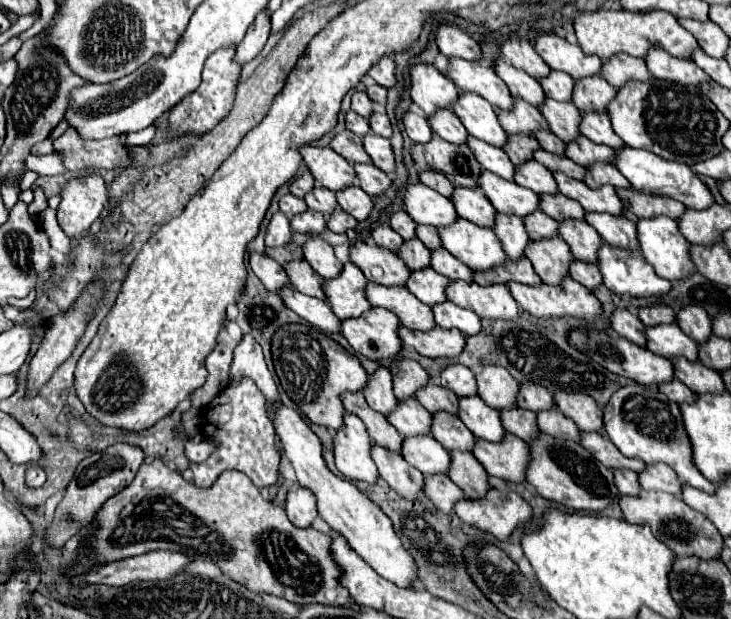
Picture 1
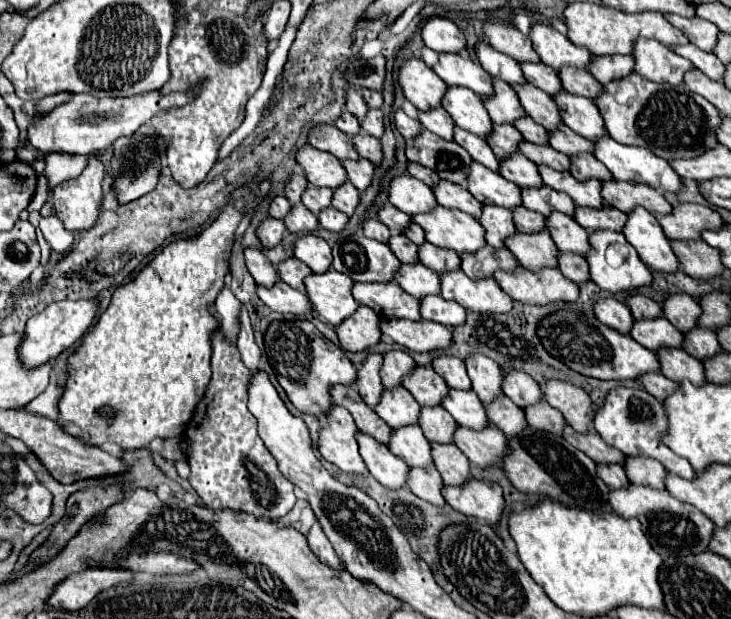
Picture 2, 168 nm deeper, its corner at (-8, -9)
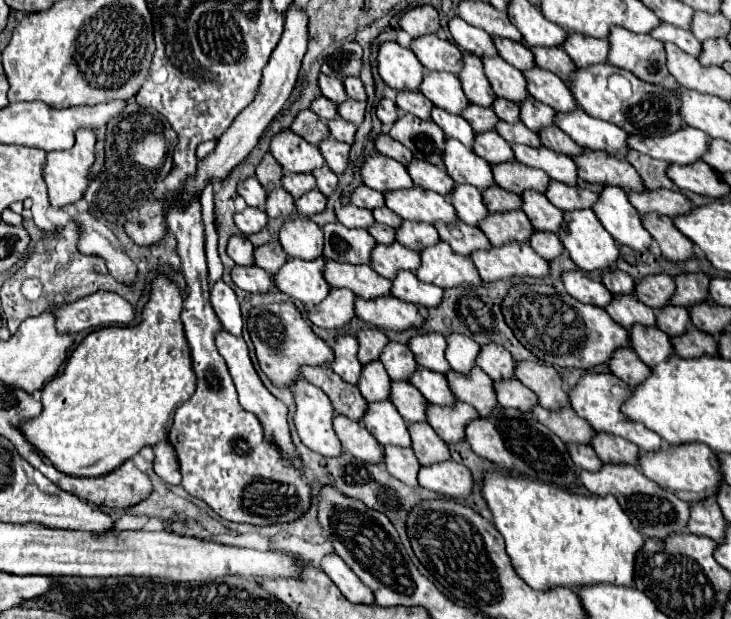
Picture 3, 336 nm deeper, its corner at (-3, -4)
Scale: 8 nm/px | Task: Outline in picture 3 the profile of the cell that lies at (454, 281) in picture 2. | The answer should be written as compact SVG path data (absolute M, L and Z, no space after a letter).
M438 242L434 246L428 246L420 252L420 266L416 270L416 276L422 282L436 284L440 288L452 288L456 284L480 284L480 276L470 262L470 258L460 256L452 252L450 244Z

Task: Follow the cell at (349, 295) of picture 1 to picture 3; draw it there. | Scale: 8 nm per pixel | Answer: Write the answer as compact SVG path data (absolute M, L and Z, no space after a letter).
M288 258L284 268L280 268L272 280L278 292L284 292L296 300L300 300L306 306L318 304L328 296L330 286L324 282L322 276L324 258L314 260L300 260L300 258Z

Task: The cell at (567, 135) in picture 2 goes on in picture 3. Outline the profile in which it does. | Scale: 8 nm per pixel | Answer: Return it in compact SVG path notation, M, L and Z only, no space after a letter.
M528 96L524 102L518 104L520 106L520 120L534 132L538 132L542 126L550 126L554 124L554 110L542 102L538 102L536 98Z

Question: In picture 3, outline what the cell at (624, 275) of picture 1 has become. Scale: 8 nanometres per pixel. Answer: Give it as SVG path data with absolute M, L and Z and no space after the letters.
M588 208L564 212L564 224L558 236L572 262L580 262L584 272L606 270L618 258L616 242Z

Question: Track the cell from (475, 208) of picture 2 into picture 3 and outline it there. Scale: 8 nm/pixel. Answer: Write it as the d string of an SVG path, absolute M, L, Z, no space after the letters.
M412 158L412 164L406 166L412 182L420 188L426 188L426 190L434 190L438 194L448 194L452 188L454 188L454 180L438 166L432 166L430 162L426 160L416 160Z

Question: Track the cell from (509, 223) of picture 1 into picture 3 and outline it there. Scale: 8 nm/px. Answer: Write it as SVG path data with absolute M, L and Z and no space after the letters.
M454 184L448 198L450 198L458 218L466 224L476 226L478 220L482 220L488 214L488 210L484 208L480 190L472 184Z

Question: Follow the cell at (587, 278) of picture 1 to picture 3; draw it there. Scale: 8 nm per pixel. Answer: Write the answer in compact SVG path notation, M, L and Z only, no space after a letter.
M532 232L530 236L530 246L544 258L544 260L552 260L556 256L560 256L562 252L562 244L558 240L558 236L554 232Z

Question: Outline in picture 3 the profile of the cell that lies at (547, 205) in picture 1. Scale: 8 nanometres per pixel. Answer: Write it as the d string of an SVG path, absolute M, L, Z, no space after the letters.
M518 160L492 164L492 174L498 186L516 194L522 194L524 190L544 192L544 188L550 182L546 172L540 172L538 168L528 168L526 164L520 164Z

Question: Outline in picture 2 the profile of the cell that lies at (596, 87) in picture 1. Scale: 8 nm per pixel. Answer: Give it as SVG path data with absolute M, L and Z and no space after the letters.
M561 69L559 75L561 75L561 83L567 93L587 97L591 101L595 101L597 97L605 93L603 85L587 69L583 71L581 69Z

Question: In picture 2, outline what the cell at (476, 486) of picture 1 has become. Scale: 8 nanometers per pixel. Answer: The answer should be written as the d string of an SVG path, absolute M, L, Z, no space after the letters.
M431 445L433 461L445 485L465 485L469 481L471 463L455 445Z

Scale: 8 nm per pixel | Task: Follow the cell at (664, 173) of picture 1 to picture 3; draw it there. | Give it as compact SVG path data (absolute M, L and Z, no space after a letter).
M574 108L572 112L556 112L556 126L582 148L602 150L618 158L624 158L630 150L626 144L628 134L622 128L590 116L582 108Z

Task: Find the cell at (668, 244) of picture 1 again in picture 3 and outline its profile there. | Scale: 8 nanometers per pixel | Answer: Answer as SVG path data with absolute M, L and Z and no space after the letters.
M604 188L598 194L598 200L592 210L616 242L626 244L634 250L648 250L648 246L652 244L652 236L640 224L640 214L628 204L628 198L622 188Z

